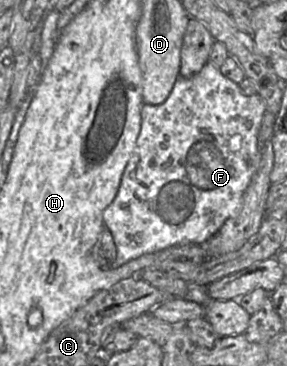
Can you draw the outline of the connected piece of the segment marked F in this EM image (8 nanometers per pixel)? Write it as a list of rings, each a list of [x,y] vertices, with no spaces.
[[[210,59],[196,75],[190,78],[179,75],[163,104],[142,106],[141,130],[135,148],[122,174],[118,193],[102,216],[117,250],[110,269],[169,247],[204,244],[226,220],[240,213],[244,193],[262,157],[258,135],[265,112],[264,100],[258,94],[244,95],[239,84],[224,77]]]

